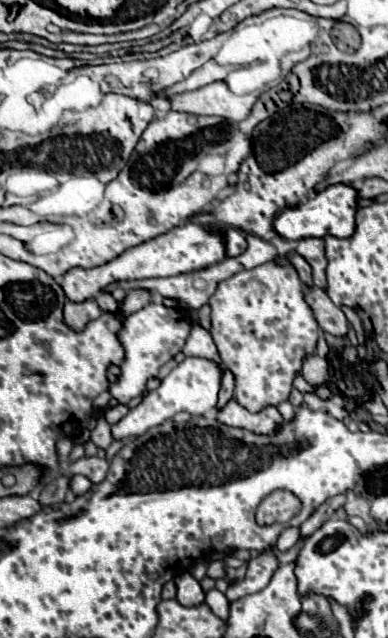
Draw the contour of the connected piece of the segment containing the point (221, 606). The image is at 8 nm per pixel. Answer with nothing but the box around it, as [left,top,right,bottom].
[206,589,228,621]

